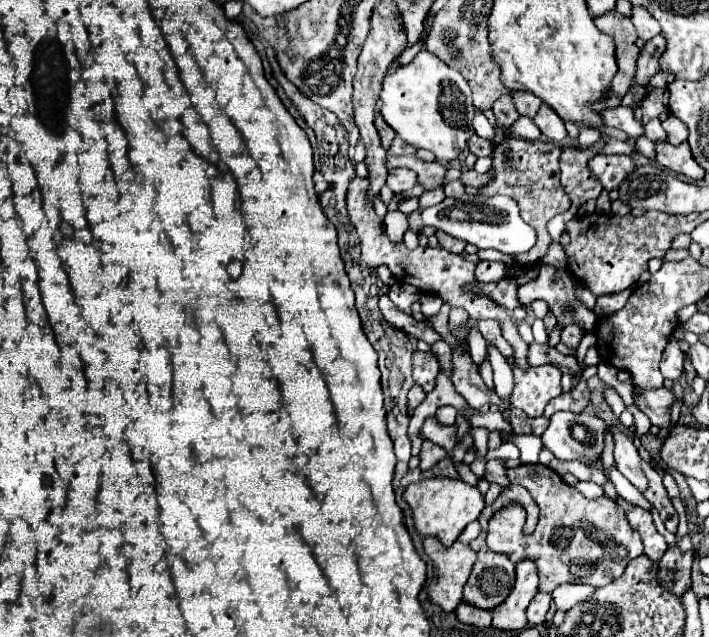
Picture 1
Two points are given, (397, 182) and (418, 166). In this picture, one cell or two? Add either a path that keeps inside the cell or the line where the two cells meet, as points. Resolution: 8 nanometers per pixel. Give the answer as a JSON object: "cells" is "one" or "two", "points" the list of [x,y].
{"cells":"two","points":[[389,169],[397,167],[411,168],[417,174],[417,182]]}

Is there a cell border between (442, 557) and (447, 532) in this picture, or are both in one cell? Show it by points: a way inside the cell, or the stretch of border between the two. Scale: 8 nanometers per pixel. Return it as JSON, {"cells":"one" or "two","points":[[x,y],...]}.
{"cells":"two","points":[[424,537],[428,537],[429,535],[438,537],[440,539],[440,542],[442,542],[442,544],[447,547],[452,546],[454,542],[458,541]]}

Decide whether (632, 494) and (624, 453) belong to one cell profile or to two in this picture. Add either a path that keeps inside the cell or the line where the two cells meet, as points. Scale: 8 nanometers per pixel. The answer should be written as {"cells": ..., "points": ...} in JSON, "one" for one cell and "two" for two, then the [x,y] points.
{"cells":"two","points":[[615,465],[616,468],[619,470],[619,473],[622,473],[623,477],[626,477],[641,493],[643,493]]}

